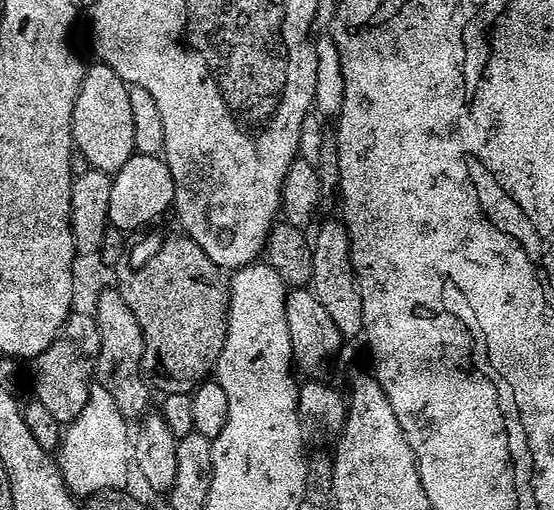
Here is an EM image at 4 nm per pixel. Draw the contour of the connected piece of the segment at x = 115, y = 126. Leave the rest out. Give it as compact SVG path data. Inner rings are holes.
M100 62L90 63L79 86L79 98L75 98L73 115L73 143L76 151L90 168L110 174L118 172L135 154L135 126L131 123L130 85L111 70L111 66Z

